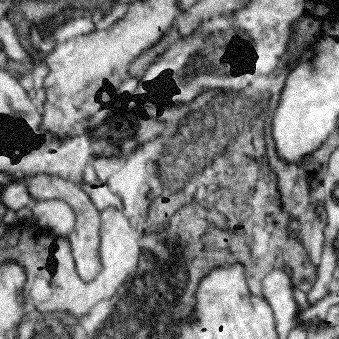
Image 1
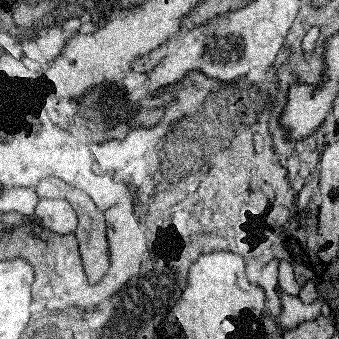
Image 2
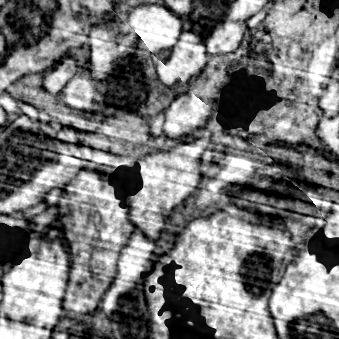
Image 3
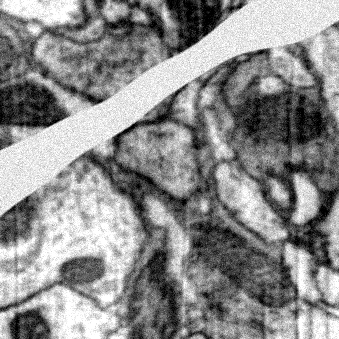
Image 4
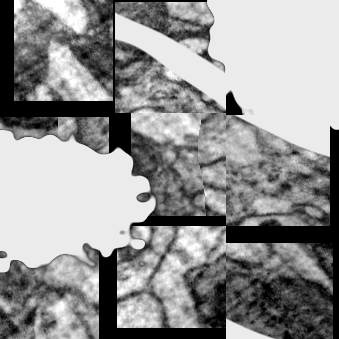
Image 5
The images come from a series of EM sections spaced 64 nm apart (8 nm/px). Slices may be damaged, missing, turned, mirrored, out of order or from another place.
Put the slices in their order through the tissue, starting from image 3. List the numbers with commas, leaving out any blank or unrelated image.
3, 4, 5, 2, 1

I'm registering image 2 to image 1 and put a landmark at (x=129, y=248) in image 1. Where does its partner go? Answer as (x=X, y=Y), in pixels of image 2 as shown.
(x=133, y=251)

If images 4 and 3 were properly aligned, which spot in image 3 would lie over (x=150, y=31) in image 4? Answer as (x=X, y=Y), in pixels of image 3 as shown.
(x=62, y=194)

